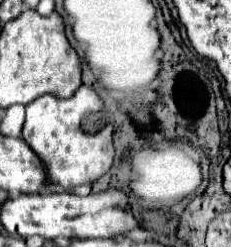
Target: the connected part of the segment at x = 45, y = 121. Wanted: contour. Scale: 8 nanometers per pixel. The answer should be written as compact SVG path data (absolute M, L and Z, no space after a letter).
M81 85L73 97L61 99L51 93L39 97L27 105L27 119L23 125L23 139L27 145L47 163L49 179L53 185L75 187L87 181L95 181L111 169L113 163L113 123L107 123L99 133L85 133L81 123L89 113L103 111L103 99L93 91L93 87Z

